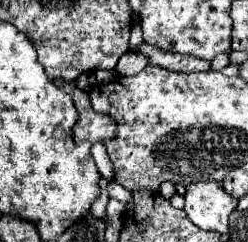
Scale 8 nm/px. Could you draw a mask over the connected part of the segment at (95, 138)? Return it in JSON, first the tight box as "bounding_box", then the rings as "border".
{"bounding_box":[56,79,116,143],"border":[[[56,79],[58,87],[70,87],[70,95],[72,101],[78,109],[78,119],[72,127],[72,135],[74,135],[74,143],[82,143],[82,141],[90,141],[90,143],[98,143],[98,141],[106,141],[114,137],[116,131],[116,121],[106,115],[106,113],[98,113],[92,109],[90,105],[90,97],[86,91],[78,89],[76,83],[64,81],[64,79]]]}

